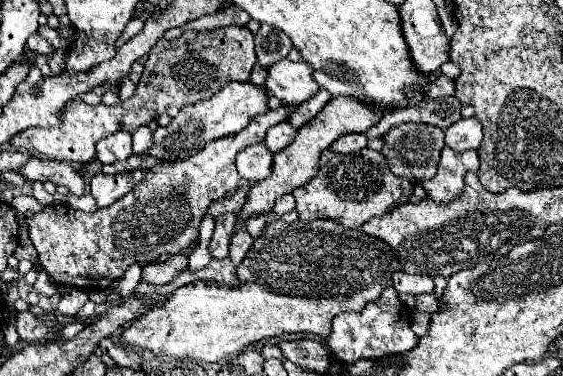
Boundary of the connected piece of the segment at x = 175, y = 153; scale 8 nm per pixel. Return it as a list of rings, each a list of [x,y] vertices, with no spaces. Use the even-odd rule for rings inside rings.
[[[227,83],[211,99],[183,107],[167,127],[157,127],[153,131],[153,147],[145,151],[145,155],[157,157],[167,163],[189,159],[209,141],[243,131],[251,123],[251,119],[255,115],[261,115],[263,111],[267,111],[267,93],[263,91],[263,87],[255,87],[251,83]]]

